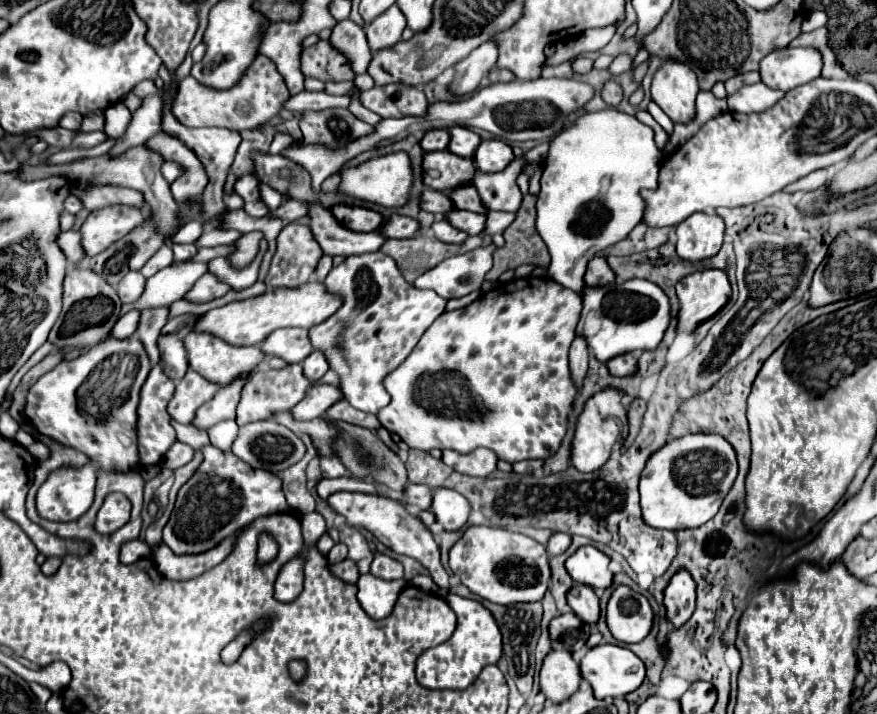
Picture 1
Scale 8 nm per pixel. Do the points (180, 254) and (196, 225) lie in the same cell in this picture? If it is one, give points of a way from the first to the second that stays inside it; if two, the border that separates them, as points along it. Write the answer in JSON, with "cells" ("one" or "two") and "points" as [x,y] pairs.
{"cells":"two","points":[[172,243],[195,244]]}

